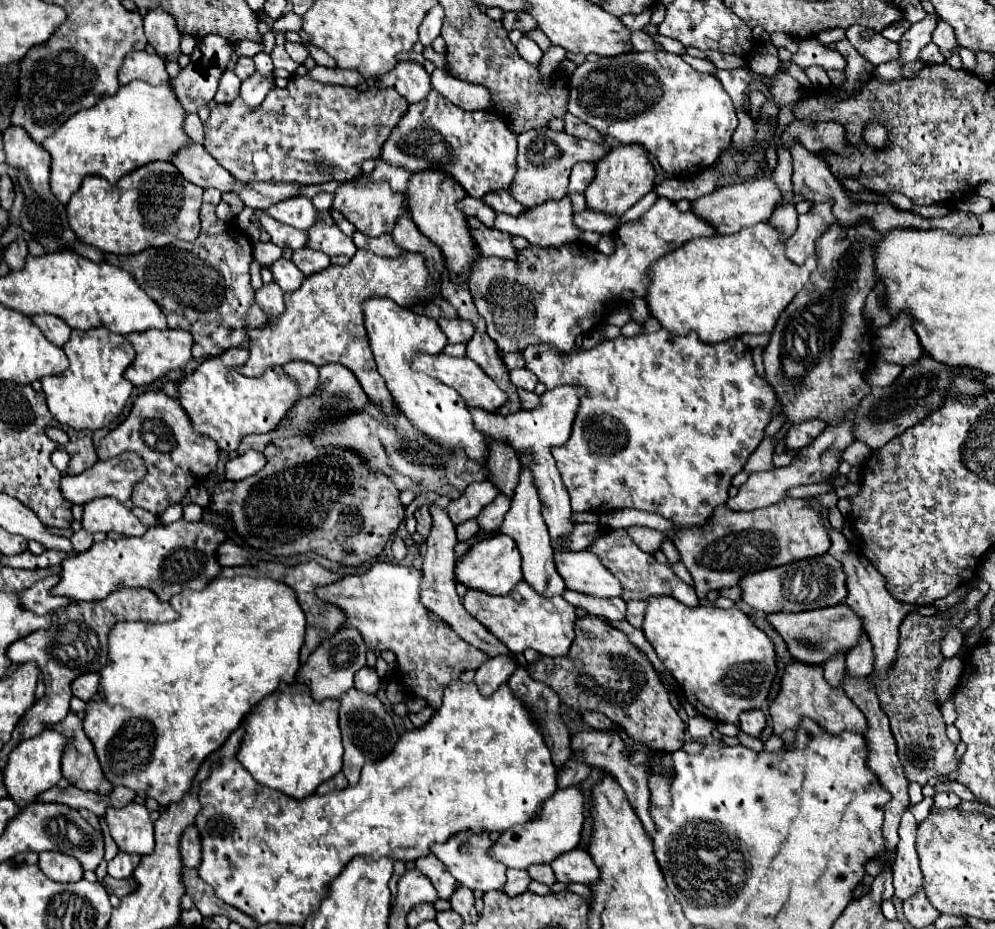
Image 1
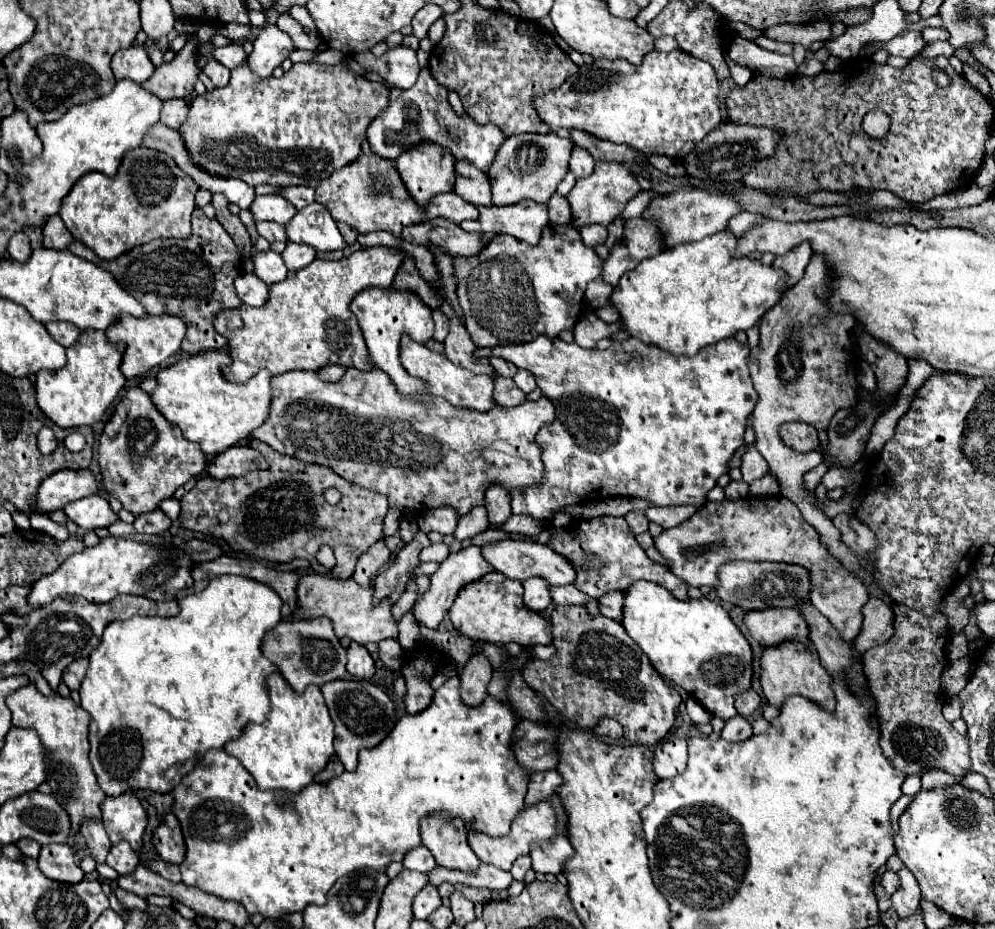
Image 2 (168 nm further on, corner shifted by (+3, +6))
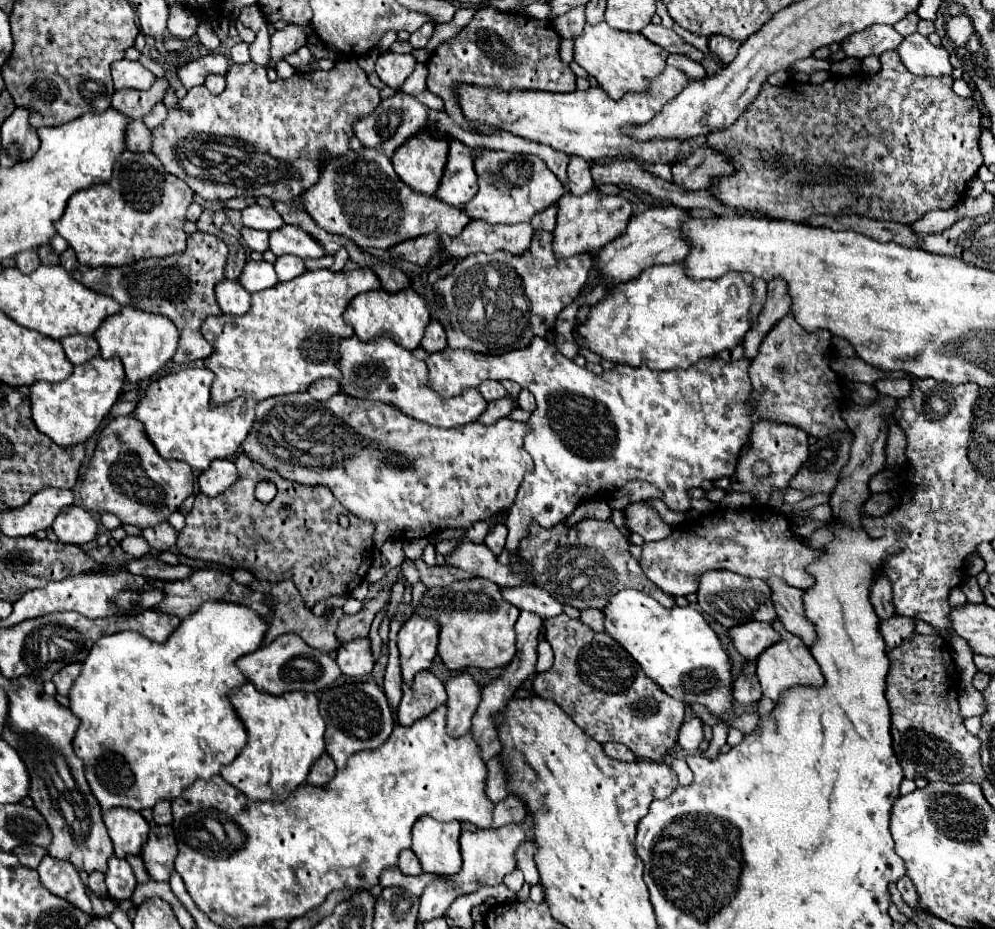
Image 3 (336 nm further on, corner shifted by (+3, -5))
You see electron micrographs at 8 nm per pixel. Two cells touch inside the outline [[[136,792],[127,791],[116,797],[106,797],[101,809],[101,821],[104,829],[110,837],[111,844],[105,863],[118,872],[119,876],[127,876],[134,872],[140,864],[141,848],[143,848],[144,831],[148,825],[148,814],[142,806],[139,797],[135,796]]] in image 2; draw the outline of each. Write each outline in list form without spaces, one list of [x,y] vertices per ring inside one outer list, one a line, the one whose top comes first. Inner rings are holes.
[[[127,791],[120,796],[106,797],[100,805],[101,821],[112,845],[125,841],[140,853],[149,815],[135,794]]]
[[[125,841],[110,847],[105,863],[118,872],[119,876],[127,876],[134,872],[140,864],[139,852],[132,849]]]

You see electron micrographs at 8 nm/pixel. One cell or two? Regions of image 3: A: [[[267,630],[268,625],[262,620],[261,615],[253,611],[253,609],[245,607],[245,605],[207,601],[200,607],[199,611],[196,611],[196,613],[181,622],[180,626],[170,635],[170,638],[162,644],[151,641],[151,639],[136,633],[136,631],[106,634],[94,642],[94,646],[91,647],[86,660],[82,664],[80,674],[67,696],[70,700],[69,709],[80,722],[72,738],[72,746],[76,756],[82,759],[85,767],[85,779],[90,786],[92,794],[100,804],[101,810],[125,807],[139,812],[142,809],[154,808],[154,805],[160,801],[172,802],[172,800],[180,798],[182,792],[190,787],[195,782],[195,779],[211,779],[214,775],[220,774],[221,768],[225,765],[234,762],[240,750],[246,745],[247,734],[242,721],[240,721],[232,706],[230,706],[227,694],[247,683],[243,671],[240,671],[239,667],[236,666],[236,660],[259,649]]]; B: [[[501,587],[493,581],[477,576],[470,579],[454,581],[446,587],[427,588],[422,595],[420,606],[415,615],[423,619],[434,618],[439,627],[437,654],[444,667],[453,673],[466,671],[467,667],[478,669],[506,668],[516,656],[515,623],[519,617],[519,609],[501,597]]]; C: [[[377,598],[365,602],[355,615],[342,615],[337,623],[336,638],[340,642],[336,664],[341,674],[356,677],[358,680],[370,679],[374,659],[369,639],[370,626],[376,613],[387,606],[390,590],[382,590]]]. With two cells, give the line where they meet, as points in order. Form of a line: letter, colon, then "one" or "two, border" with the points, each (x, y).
A: one
B: one
C: two, border (367, 637), (357, 636), (340, 644)

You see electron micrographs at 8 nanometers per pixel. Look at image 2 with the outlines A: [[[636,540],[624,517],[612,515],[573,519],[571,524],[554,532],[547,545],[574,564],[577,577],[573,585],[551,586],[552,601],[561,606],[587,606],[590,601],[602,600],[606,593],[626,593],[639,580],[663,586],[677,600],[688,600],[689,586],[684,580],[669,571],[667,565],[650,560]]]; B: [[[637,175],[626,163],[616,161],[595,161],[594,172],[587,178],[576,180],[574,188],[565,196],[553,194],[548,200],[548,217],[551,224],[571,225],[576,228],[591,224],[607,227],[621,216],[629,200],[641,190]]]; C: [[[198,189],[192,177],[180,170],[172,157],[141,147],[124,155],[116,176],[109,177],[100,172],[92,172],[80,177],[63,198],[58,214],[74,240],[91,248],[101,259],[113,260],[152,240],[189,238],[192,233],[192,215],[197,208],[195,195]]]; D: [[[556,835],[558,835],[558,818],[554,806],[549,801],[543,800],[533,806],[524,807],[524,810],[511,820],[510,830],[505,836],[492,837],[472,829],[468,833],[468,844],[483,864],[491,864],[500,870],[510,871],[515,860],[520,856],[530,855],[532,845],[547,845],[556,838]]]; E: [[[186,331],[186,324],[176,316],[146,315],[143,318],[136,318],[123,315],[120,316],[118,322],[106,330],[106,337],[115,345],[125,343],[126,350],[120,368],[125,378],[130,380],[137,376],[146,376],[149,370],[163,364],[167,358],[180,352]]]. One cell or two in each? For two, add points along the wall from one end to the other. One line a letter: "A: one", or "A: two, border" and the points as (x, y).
A: two, border (572, 585), (575, 585), (593, 599)
B: two, border (567, 197), (566, 199), (573, 216), (571, 224)
C: one
D: one
E: one

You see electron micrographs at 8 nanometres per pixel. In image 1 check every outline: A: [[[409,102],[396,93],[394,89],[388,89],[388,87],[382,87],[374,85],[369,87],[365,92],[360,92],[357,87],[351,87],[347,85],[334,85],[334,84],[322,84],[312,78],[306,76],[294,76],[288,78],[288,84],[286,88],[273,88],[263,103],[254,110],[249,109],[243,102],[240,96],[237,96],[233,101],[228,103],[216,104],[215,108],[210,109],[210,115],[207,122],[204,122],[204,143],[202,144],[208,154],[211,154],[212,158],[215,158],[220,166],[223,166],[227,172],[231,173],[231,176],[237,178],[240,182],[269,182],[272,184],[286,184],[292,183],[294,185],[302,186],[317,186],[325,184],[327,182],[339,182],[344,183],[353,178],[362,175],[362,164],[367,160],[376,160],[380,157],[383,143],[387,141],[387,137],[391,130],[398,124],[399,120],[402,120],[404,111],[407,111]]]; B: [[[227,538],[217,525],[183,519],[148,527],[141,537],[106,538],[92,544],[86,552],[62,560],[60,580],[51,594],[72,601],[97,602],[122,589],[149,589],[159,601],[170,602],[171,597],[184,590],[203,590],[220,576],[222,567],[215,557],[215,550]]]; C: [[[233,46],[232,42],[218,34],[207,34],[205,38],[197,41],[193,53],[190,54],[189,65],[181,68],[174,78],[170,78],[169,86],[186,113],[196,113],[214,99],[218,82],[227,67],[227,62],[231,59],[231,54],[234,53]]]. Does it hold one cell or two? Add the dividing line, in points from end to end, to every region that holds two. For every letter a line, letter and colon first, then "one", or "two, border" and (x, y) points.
A: one
B: one
C: one

